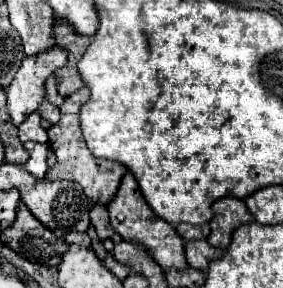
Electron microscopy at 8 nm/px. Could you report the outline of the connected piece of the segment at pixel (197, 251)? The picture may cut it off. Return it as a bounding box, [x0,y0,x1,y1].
[186,239,224,271]

